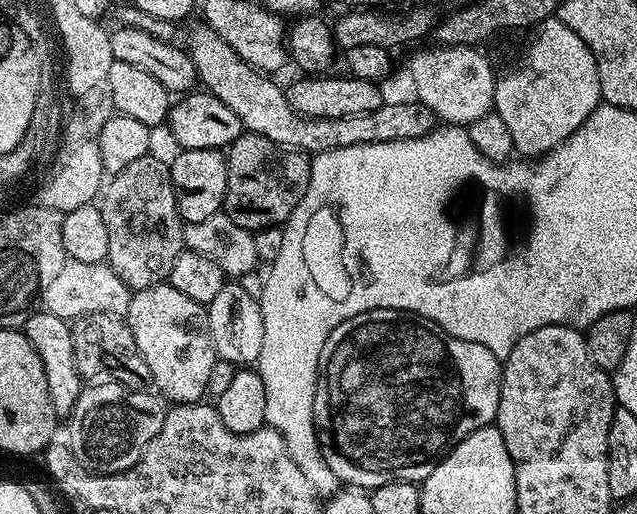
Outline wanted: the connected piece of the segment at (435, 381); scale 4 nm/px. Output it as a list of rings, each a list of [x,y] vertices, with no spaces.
[[[371,309],[362,315],[354,315],[342,323],[338,323],[334,327],[334,331],[330,331],[326,343],[322,343],[322,355],[320,356],[318,375],[316,376],[316,394],[314,395],[316,438],[330,471],[334,471],[337,482],[348,487],[359,487],[364,491],[377,489],[391,481],[423,483],[430,475],[430,471],[434,471],[436,462],[452,446],[457,445],[462,439],[466,439],[466,435],[470,435],[474,431],[495,422],[498,399],[500,398],[501,372],[501,358],[493,355],[490,350],[482,347],[480,343],[470,343],[466,339],[458,339],[454,335],[444,332],[432,321],[415,316],[403,309]]]

